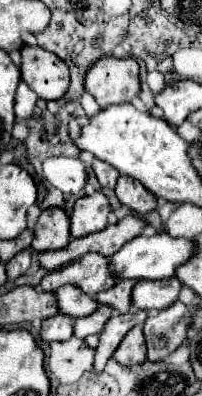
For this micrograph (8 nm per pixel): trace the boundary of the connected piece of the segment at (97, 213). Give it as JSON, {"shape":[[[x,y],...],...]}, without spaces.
{"shape":[[[100,191],[80,197],[74,203],[74,211],[70,217],[72,237],[84,237],[102,231],[108,225],[108,213],[110,213],[108,197],[102,195]]]}

